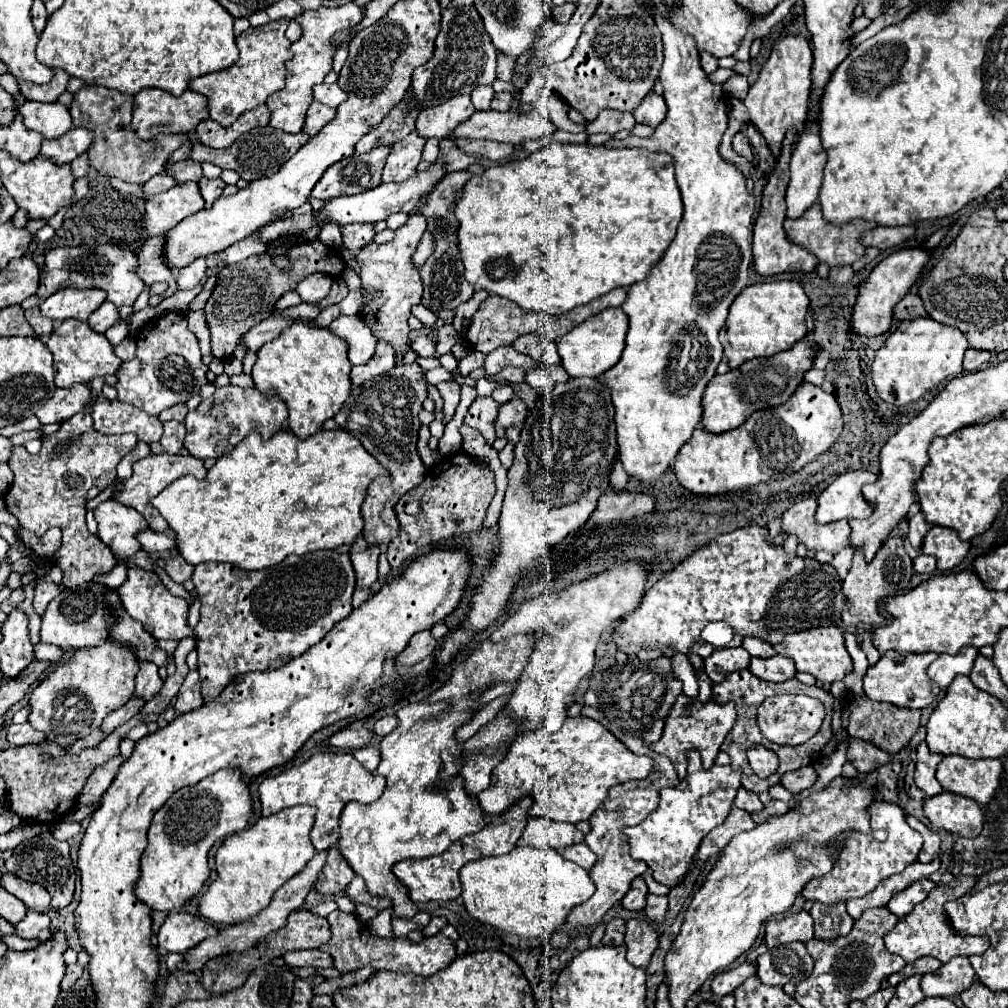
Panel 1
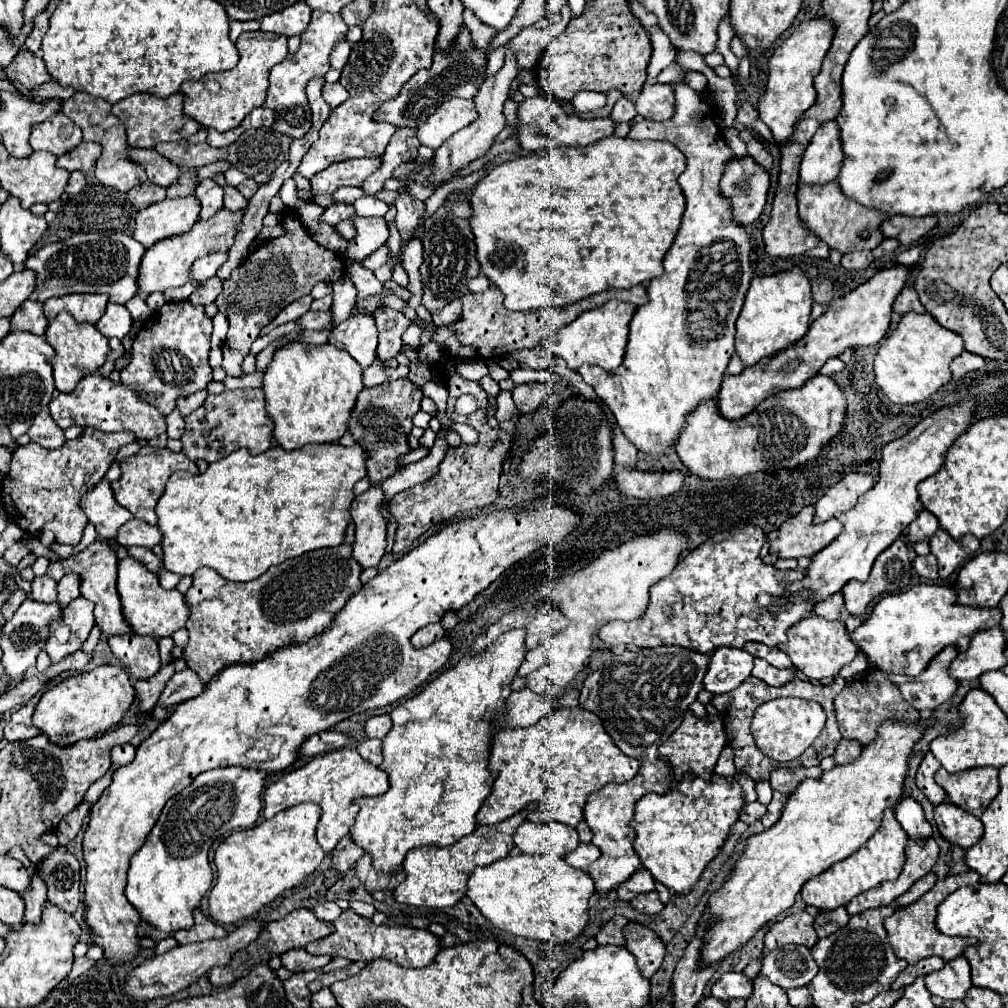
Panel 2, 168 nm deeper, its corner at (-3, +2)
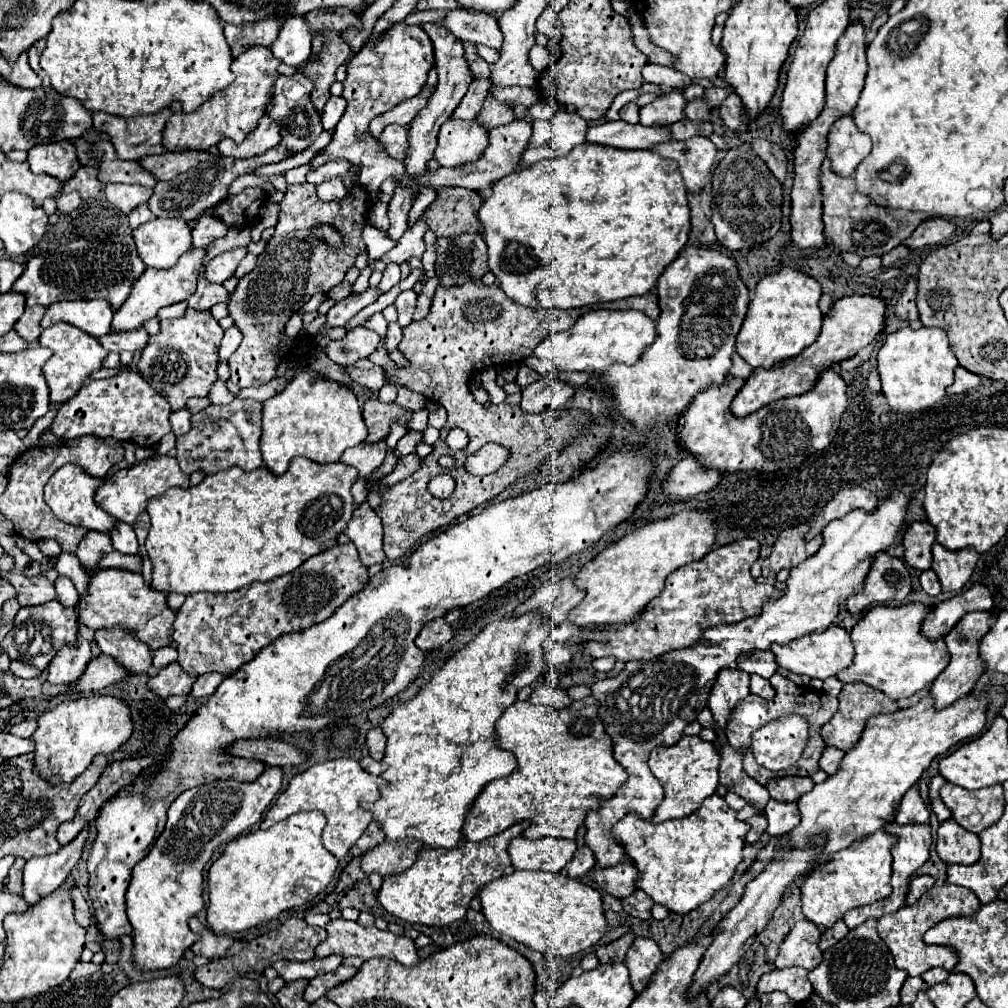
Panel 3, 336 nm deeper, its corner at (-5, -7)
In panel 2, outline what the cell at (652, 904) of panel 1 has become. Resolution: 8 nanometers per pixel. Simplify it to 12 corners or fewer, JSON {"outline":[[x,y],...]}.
{"outline":[[656,891],[640,893],[630,901],[640,913],[660,913],[660,903]]}

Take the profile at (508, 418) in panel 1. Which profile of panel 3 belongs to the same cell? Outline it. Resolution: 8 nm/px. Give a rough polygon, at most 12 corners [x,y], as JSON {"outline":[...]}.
{"outline":[[542,376],[522,390],[522,412],[558,410],[574,388]]}

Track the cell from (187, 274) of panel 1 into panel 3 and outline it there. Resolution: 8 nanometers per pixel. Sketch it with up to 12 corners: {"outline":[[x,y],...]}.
{"outline":[[234,248],[210,260],[204,276],[222,284],[234,276],[246,248]]}

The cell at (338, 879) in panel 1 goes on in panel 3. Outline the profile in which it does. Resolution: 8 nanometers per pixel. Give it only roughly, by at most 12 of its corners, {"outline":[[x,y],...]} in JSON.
{"outline":[[376,822],[364,830],[356,848],[360,856],[384,842],[384,834]]}

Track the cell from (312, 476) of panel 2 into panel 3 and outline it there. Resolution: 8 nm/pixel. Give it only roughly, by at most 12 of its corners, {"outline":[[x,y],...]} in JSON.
{"outline":[[298,456],[148,502],[152,588],[232,592],[336,546],[358,470]]}

